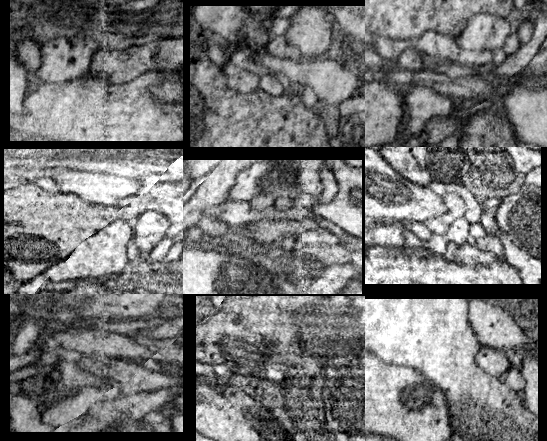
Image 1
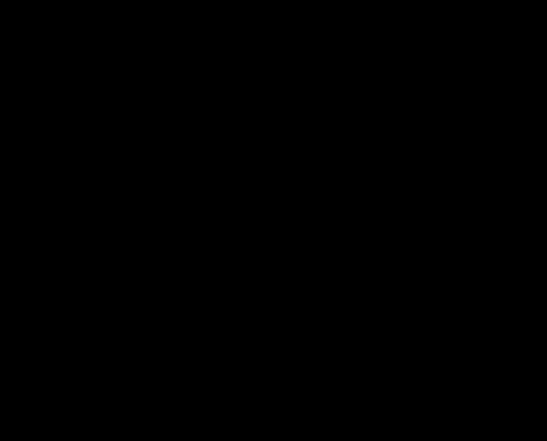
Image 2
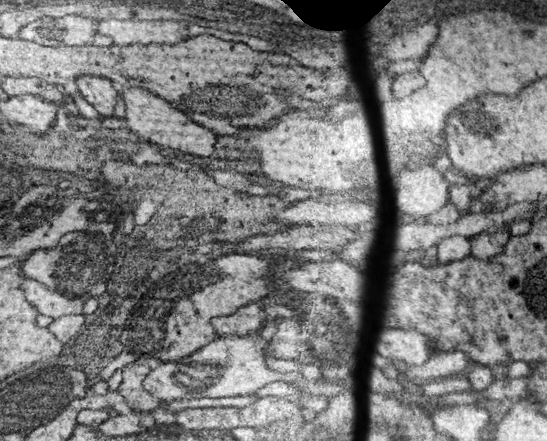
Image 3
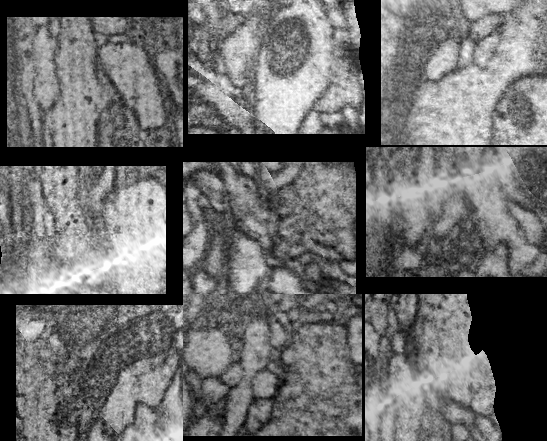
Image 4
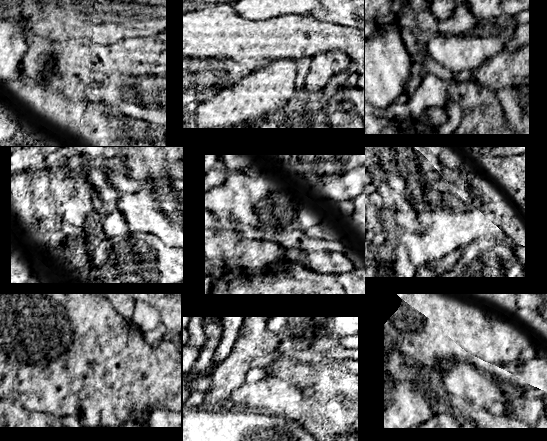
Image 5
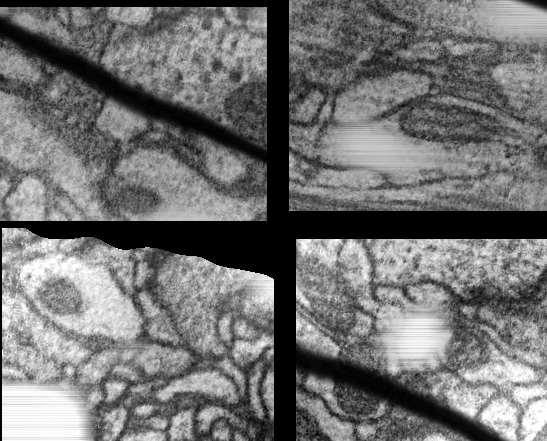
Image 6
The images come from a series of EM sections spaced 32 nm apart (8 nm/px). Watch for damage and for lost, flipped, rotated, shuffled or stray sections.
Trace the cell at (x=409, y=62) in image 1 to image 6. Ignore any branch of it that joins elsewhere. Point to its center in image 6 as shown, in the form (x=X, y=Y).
(x=221, y=431)

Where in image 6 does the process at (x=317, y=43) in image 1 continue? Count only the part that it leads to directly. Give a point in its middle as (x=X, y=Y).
(x=122, y=117)

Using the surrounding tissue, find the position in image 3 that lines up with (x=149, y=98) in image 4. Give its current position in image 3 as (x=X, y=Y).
(x=184, y=137)

